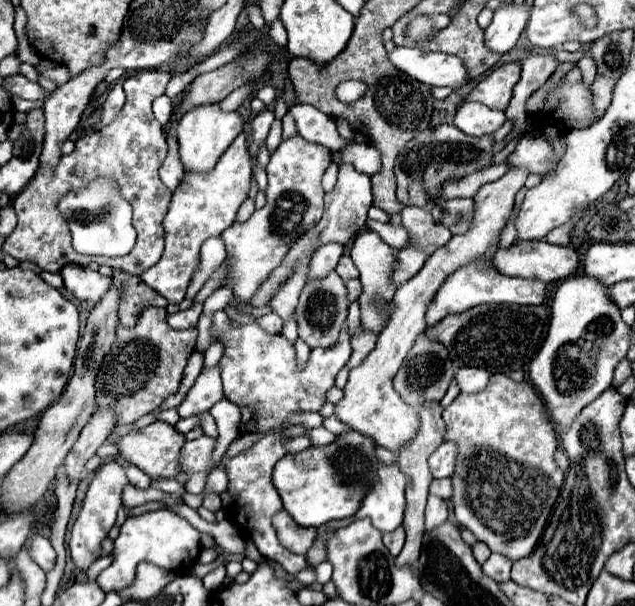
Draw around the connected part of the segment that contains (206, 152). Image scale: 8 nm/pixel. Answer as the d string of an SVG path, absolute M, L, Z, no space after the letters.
M209 103L209 105L199 105L187 111L177 127L177 137L179 137L179 155L187 171L209 171L219 155L231 145L231 141L243 131L243 117L239 111L225 113L219 103Z

